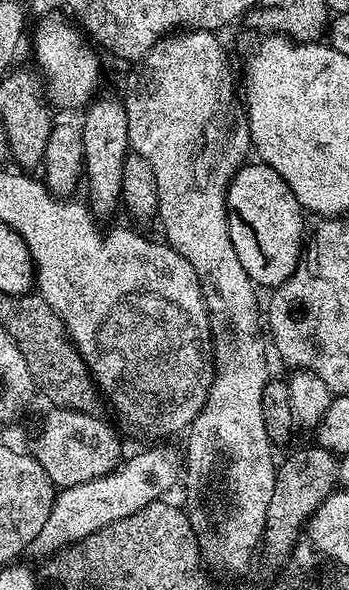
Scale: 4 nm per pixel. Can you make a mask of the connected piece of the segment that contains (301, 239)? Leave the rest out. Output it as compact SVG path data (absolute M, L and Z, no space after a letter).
M263 163L252 164L241 165L228 185L230 243L234 243L234 251L238 251L238 259L253 283L275 287L283 283L300 262L306 241L305 214L294 191L290 191L278 171Z

